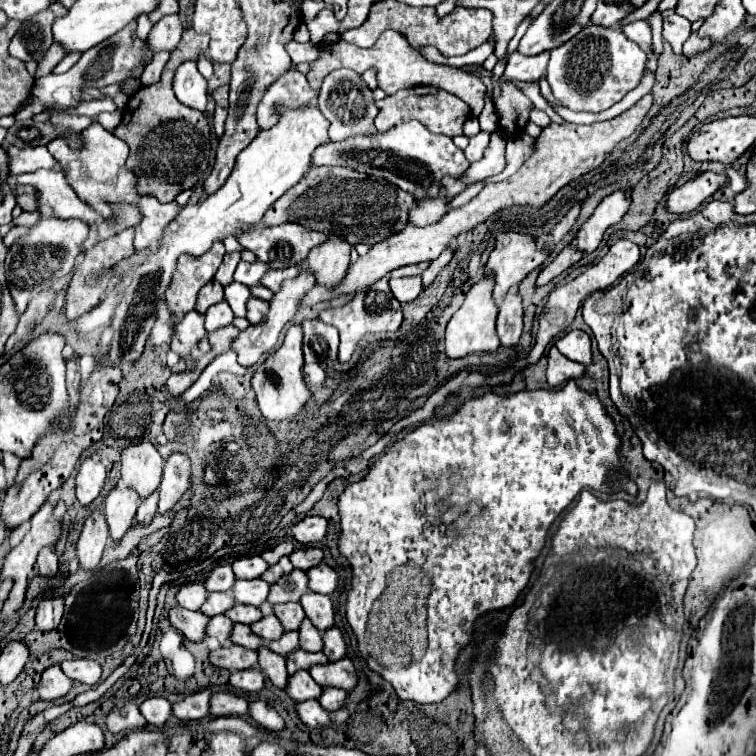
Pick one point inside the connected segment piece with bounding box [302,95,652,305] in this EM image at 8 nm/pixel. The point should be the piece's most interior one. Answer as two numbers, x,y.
562,153

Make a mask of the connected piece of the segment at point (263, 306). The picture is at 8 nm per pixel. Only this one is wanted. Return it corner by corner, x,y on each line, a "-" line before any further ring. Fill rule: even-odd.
250,297
246,307
248,307
248,315
246,315
246,319
248,319
252,325
258,325
260,321
264,321
264,317
268,315
268,309
270,309
270,305
268,305
266,301
256,299
256,297

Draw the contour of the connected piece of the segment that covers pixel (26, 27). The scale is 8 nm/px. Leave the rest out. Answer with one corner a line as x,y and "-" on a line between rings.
54,3
22,23
20,31
10,41
8,53
20,61
42,61
52,45
52,23
64,13
64,7

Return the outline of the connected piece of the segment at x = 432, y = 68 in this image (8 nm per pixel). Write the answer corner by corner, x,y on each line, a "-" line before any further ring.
384,31
380,35
380,39
370,47
370,49
360,49
356,45
350,45
346,41
336,41
336,43
320,43
320,57
310,61
310,71
306,73
306,79
310,83
310,87
314,91
318,91
322,87
322,81
324,77
338,69
338,67
348,67
352,71
356,71
358,75
362,75
364,71
368,69
376,69
376,79
378,79
378,87
386,93
386,95
392,95
400,89
410,89
410,87
416,87
416,85
432,85
432,87
440,87
440,89
446,89
448,93
460,97
462,101
466,101
470,105
470,109
474,111
474,115
478,117
484,109
484,95
486,95
486,85
482,83
480,77
476,75
470,75
470,73
464,73
460,69
454,69
454,67
442,67
442,65
434,65
430,61
426,61
408,41
404,35
400,35
398,31

